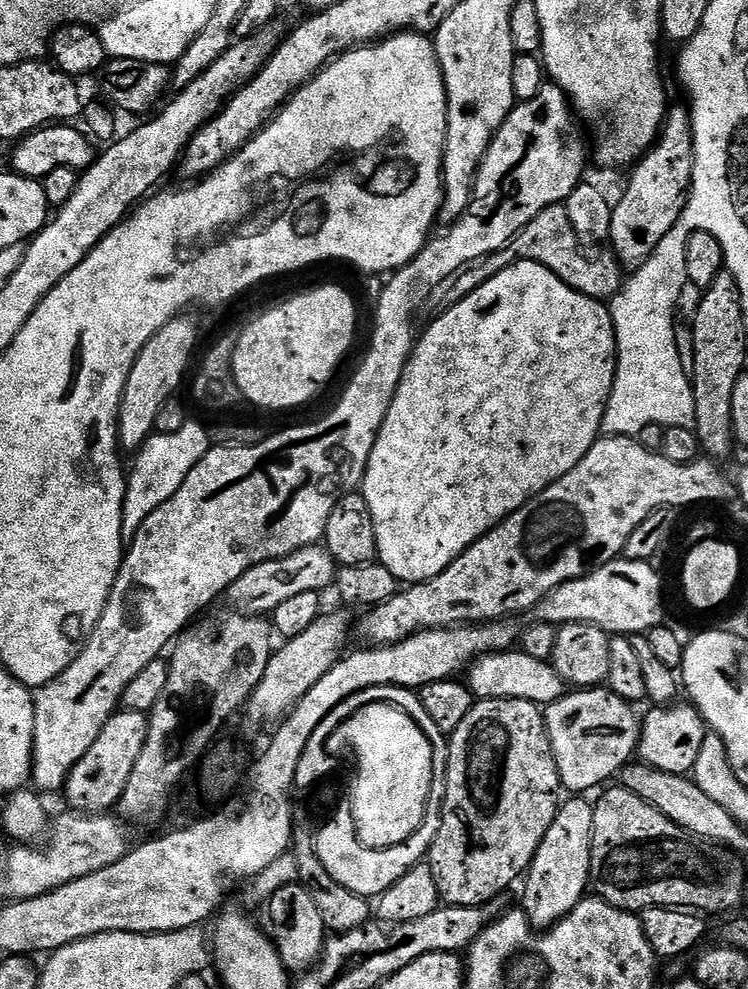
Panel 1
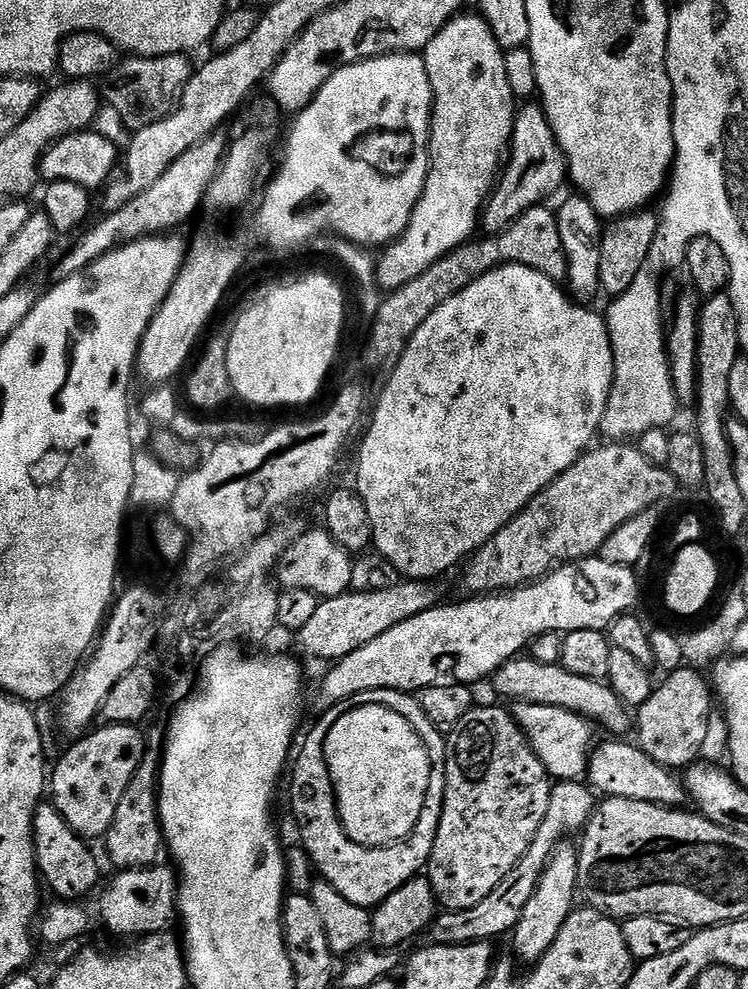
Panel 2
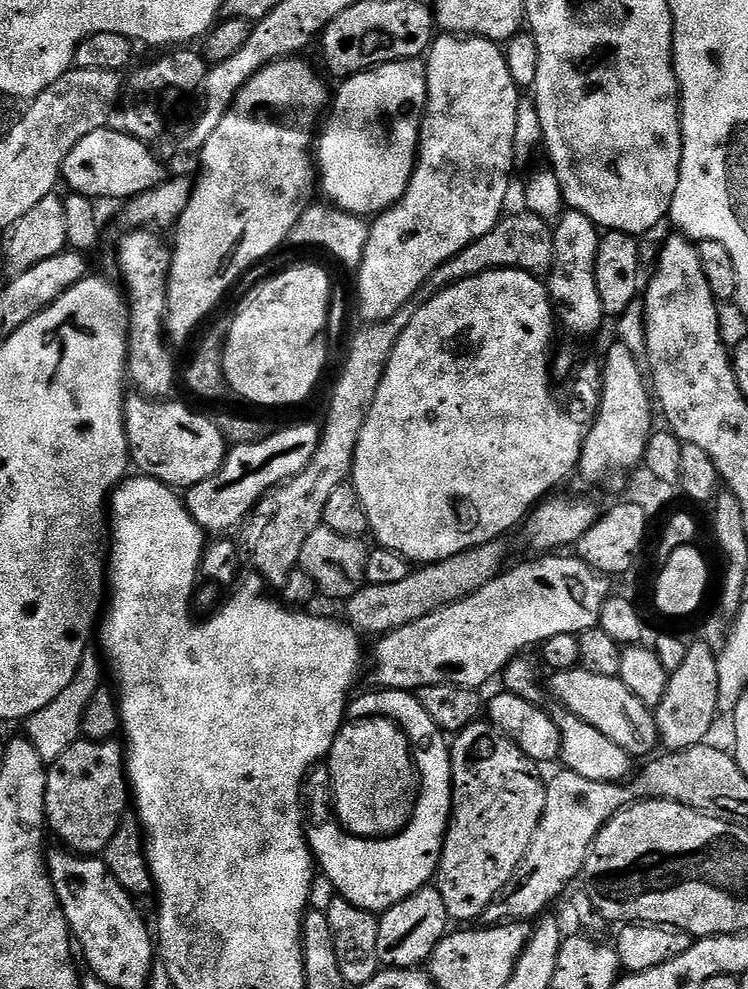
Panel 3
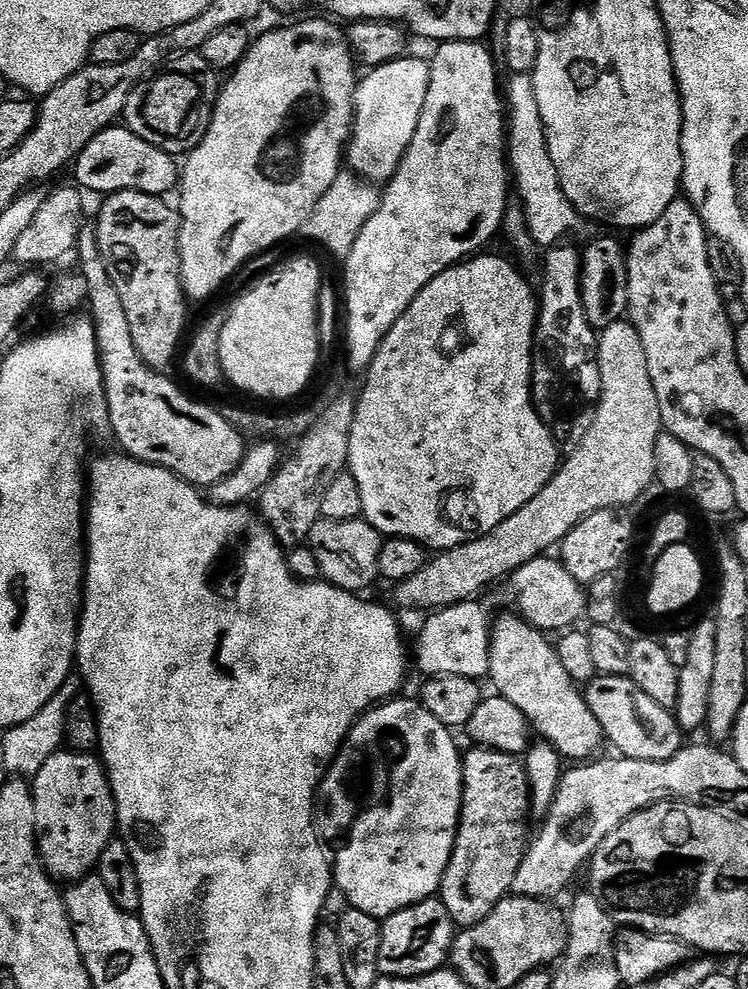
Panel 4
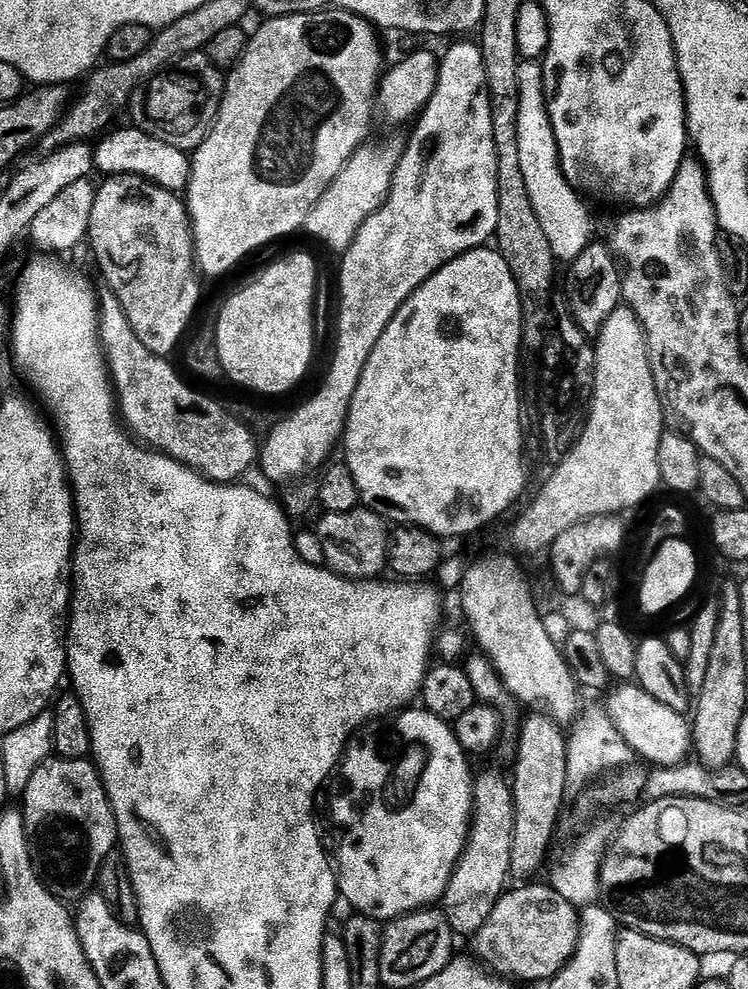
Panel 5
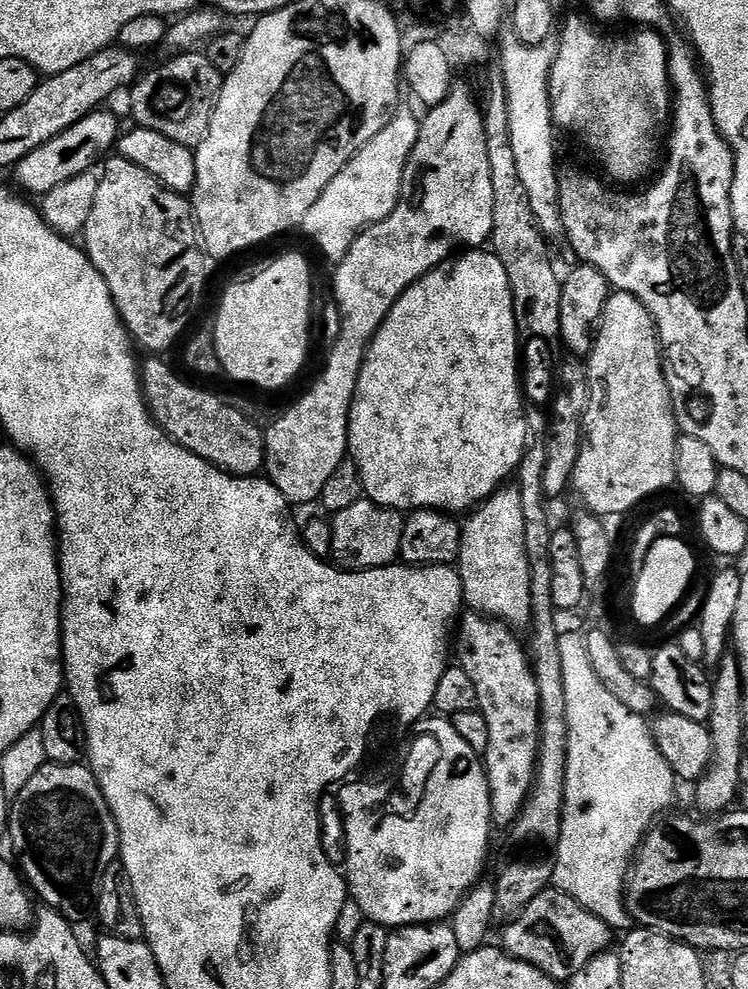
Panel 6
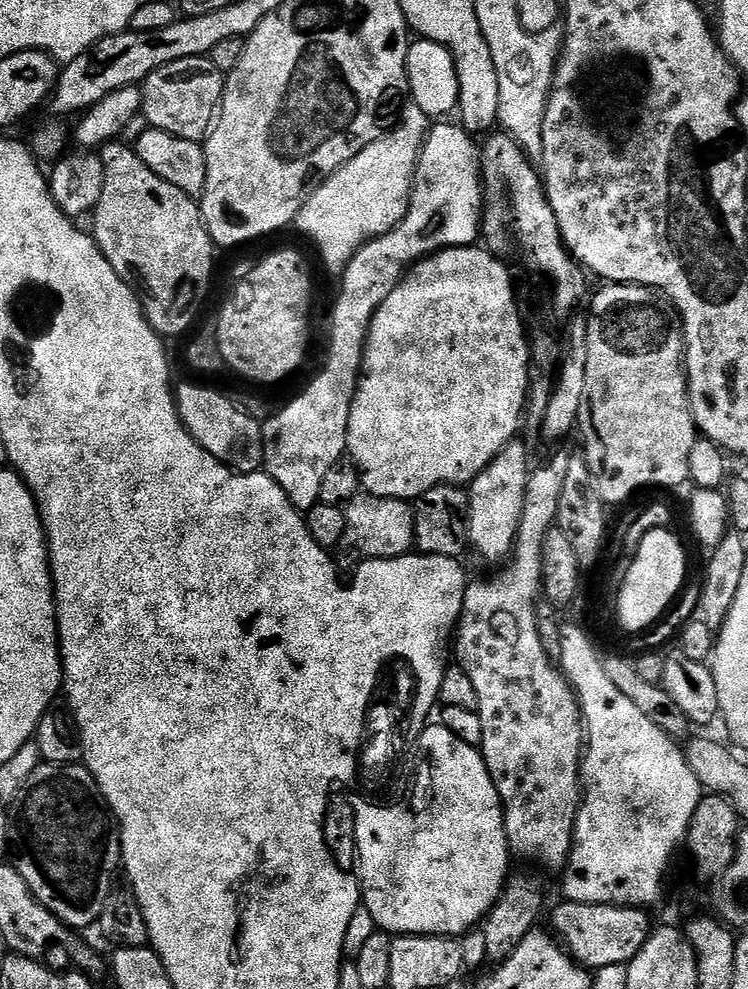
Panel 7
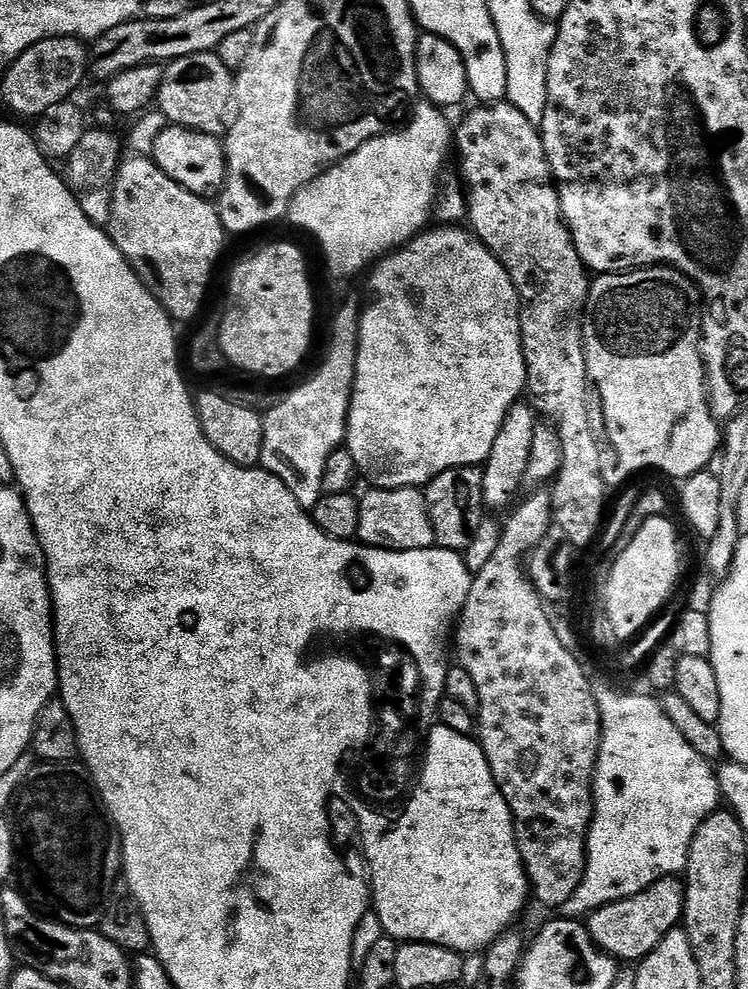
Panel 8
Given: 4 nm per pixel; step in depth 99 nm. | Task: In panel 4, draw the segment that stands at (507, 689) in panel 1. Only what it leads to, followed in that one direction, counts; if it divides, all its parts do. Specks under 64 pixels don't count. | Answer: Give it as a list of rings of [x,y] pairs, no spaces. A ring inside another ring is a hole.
[[[601,676],[589,681],[583,689],[584,700],[594,710],[594,718],[602,726],[607,743],[617,748],[620,756],[643,760],[674,758],[682,746],[682,729],[669,709],[658,706],[627,676]]]

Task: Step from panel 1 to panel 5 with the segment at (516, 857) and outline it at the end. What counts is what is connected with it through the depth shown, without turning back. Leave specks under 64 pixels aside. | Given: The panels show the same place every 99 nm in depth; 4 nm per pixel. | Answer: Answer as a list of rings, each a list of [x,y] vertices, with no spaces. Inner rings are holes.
[[[484,772],[474,780],[474,813],[468,845],[442,897],[442,911],[457,937],[475,937],[493,913],[511,877],[511,840],[514,838],[513,785],[496,772]]]

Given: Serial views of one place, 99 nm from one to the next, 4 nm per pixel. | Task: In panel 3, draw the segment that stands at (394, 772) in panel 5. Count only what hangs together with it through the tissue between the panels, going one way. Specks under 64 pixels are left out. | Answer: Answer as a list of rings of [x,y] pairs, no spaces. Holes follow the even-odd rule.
[[[380,688],[376,692],[364,692],[353,695],[352,712],[369,712],[371,716],[384,716],[392,720],[400,728],[408,728],[412,736],[412,744],[416,744],[416,761],[420,775],[420,791],[416,793],[416,820],[412,820],[412,828],[400,834],[400,840],[388,840],[388,844],[360,844],[360,840],[347,840],[344,830],[334,827],[330,815],[330,804],[326,799],[326,790],[322,786],[322,774],[311,773],[306,784],[306,831],[308,845],[312,848],[313,857],[319,871],[336,887],[337,893],[354,906],[367,912],[383,914],[398,906],[406,898],[410,898],[420,888],[427,888],[433,883],[440,865],[440,855],[444,849],[444,839],[448,833],[448,823],[452,817],[452,749],[449,737],[426,714],[422,702],[412,692],[403,692],[397,688]]]

